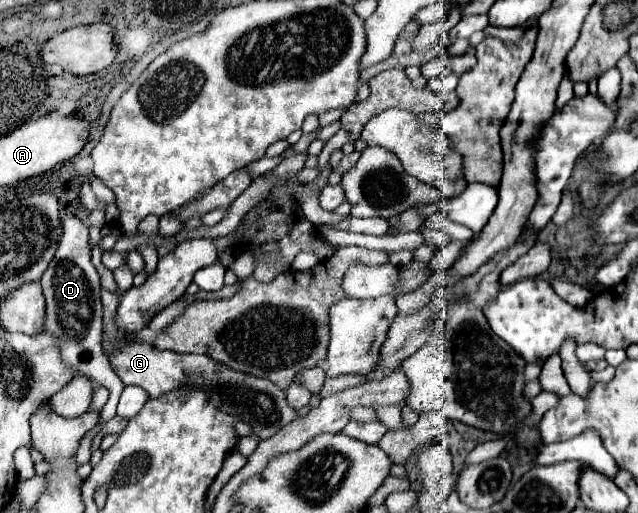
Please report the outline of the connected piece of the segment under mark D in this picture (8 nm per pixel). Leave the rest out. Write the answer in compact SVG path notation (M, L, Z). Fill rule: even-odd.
M77 217L63 219L63 235L57 245L57 253L49 263L47 271L41 277L43 295L47 301L47 315L45 315L45 331L51 331L61 339L61 357L65 363L75 367L79 375L87 375L93 383L103 385L111 391L109 401L101 409L101 423L115 417L115 409L119 403L119 395L123 391L121 379L113 373L107 355L101 347L101 317L103 305L99 297L99 273L91 263L91 245L89 245L89 229Z

